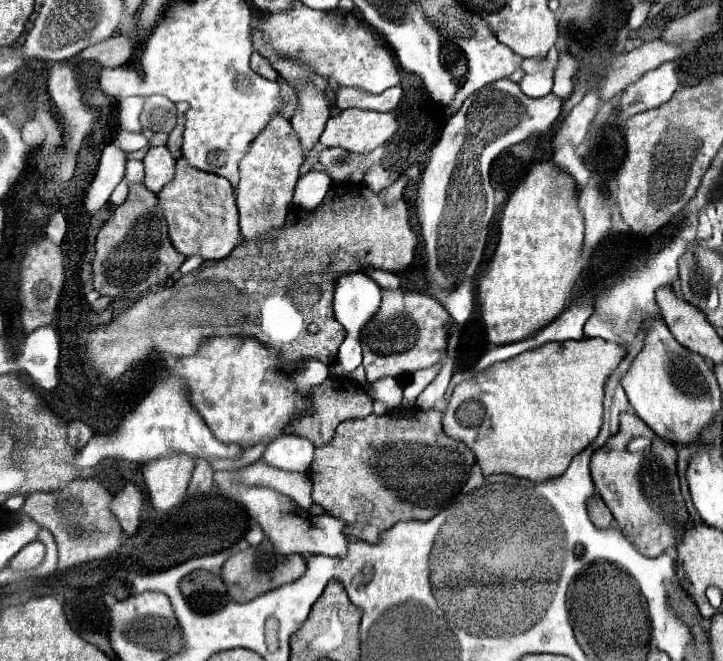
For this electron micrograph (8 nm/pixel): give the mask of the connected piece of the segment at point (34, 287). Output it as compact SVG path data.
M48 238L32 242L26 248L24 260L20 264L20 304L22 304L20 320L28 334L52 322L62 286L64 286L64 254L60 246L52 244Z

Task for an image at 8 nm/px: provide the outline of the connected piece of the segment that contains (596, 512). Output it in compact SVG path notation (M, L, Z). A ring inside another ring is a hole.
M600 496L592 498L592 502L590 502L590 520L592 520L598 528L616 528L614 516L612 516L612 512L606 508L606 504L602 502Z

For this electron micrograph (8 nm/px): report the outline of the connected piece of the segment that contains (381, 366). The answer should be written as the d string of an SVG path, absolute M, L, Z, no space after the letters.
M384 290L384 304L380 314L368 322L362 348L364 348L364 370L368 382L376 382L382 376L400 376L404 372L416 372L438 364L448 346L448 324L452 322L448 310L428 294Z

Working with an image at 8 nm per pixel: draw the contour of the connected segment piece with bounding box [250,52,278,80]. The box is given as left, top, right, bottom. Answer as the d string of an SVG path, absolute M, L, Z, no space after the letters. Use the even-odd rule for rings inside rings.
M258 52L252 54L252 60L250 60L250 66L252 70L256 70L260 76L268 78L268 80L278 80L278 72L268 64L266 58L262 58Z

